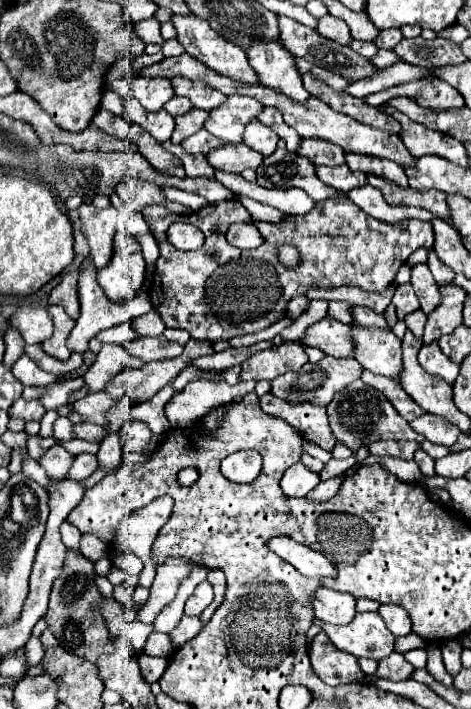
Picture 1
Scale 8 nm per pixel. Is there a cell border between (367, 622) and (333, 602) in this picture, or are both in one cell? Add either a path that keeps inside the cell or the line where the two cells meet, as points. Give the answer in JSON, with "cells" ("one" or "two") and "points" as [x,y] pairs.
{"cells":"two","points":[[315,618],[318,618],[323,622],[328,622],[329,624],[349,625],[358,613]]}

